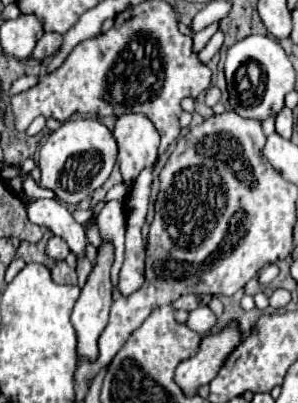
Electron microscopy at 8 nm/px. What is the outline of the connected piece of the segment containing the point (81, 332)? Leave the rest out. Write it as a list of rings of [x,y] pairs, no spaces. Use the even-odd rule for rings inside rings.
[[[103,241],[97,247],[97,261],[85,281],[85,287],[81,289],[81,295],[75,303],[75,309],[71,313],[71,323],[77,331],[77,353],[81,357],[97,357],[97,337],[105,329],[107,319],[109,319],[109,307],[111,307],[111,281],[109,281],[109,271],[113,263],[113,245],[111,241]]]

